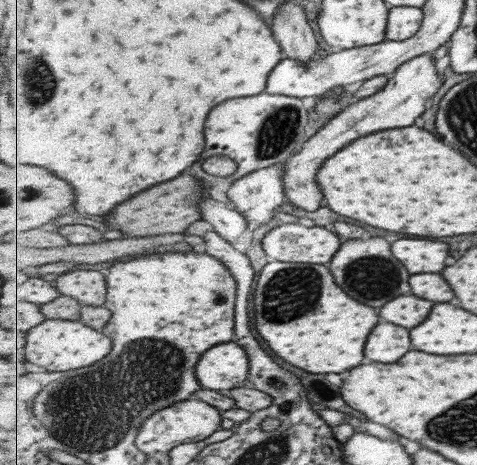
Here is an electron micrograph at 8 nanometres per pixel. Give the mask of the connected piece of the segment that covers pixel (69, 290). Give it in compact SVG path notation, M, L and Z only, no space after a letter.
M75 270L56 276L54 285L61 295L74 297L86 305L104 305L108 295L106 275L100 271Z

